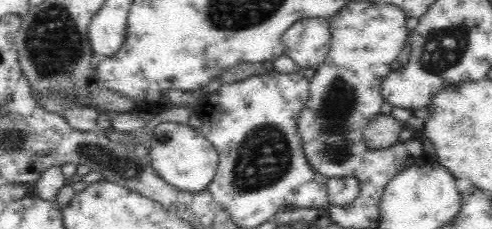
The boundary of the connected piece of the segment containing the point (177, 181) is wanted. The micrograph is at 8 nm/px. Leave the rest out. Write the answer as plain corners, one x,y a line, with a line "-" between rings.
163,121
155,126
149,142
151,166
167,183
192,194
208,189
217,171
219,156
215,146
197,129
188,123

